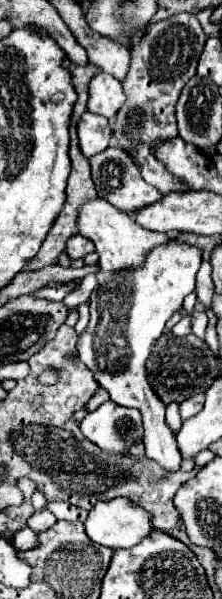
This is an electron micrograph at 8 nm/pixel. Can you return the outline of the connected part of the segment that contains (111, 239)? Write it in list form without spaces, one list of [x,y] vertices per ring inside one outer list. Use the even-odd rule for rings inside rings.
[[[89,199],[77,213],[77,233],[91,239],[95,243],[95,251],[99,255],[97,267],[101,271],[119,271],[119,269],[135,269],[143,265],[143,259],[147,251],[151,251],[157,245],[163,245],[169,241],[165,233],[155,233],[149,229],[139,227],[129,215],[115,209],[105,199]]]

